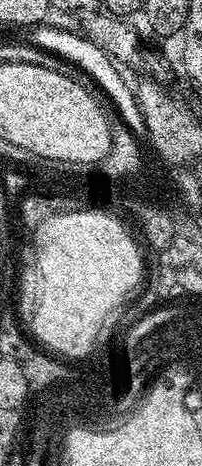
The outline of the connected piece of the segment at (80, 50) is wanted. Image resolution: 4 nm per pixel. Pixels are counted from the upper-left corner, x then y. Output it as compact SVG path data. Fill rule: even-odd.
M38 24L31 27L26 35L27 42L32 46L41 48L41 50L54 54L61 58L67 65L76 66L82 74L93 76L98 81L100 92L107 98L110 98L115 108L120 114L119 121L137 138L145 137L146 125L144 124L143 113L139 111L137 95L132 86L128 86L123 76L118 72L119 67L102 46L95 44L94 40L87 35L80 35L76 32L50 26L51 24Z

